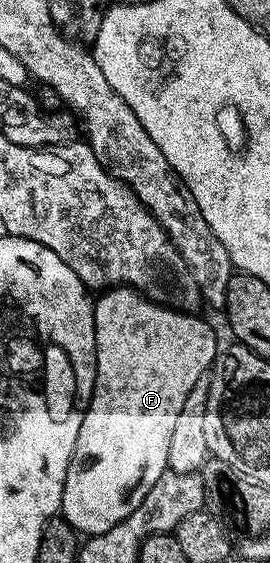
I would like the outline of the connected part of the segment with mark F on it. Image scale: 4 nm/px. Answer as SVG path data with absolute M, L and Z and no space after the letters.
M114 287L105 290L101 295L104 296L102 296L101 299L97 298L95 300L96 308L94 309L94 325L96 326L96 384L92 390L92 399L88 402L88 410L84 412L82 417L82 429L78 429L78 441L74 441L74 453L70 457L70 465L66 469L66 481L64 482L64 492L62 493L62 501L60 502L60 511L62 512L63 519L66 520L76 532L84 537L91 537L98 533L106 533L106 529L114 529L114 525L118 525L118 521L130 517L130 513L134 513L134 509L138 509L138 505L142 505L146 493L150 493L150 489L154 489L158 477L162 477L165 471L169 470L168 454L170 453L170 437L174 434L174 421L178 421L178 413L182 413L182 405L186 405L186 397L190 397L190 389L194 389L194 385L198 385L198 381L209 374L210 368L218 359L218 347L216 351L216 335L212 332L212 327L206 320L199 319L199 314L185 313L171 307L166 307L163 303L154 303L147 295L142 295L140 292L132 290L130 287Z

